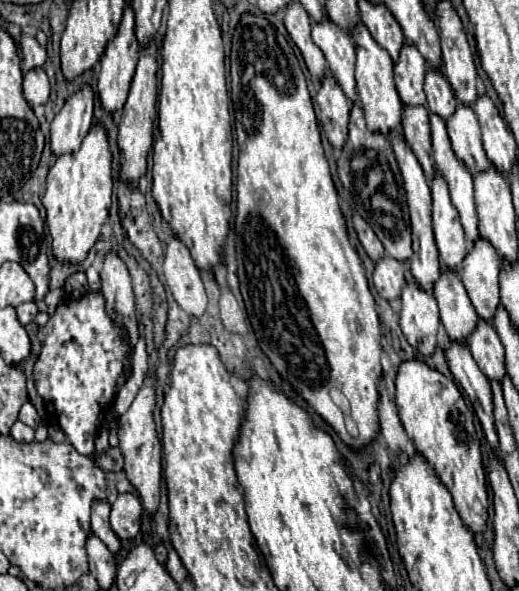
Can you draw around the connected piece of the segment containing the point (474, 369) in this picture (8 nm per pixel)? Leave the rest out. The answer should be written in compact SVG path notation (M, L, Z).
M449 341L449 347L443 351L447 365L455 377L455 381L465 389L467 397L471 399L475 413L485 429L489 445L499 453L499 441L495 437L495 427L493 427L493 401L491 401L491 387L489 379L483 375L479 365L475 363L471 351L467 345L459 341Z

